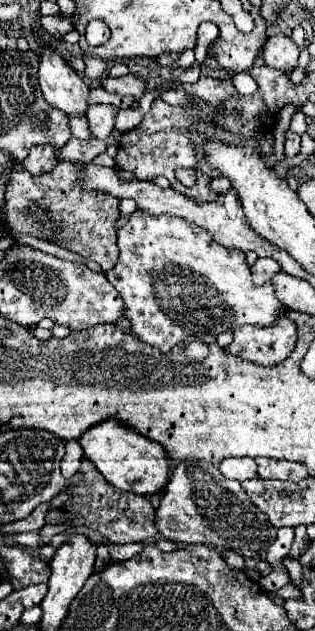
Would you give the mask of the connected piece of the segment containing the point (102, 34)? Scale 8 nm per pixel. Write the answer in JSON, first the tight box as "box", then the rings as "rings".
{"box":[85,20,110,45],"rings":[[[92,20],[86,27],[85,38],[89,45],[101,45],[109,40],[110,30],[104,22]]]}

